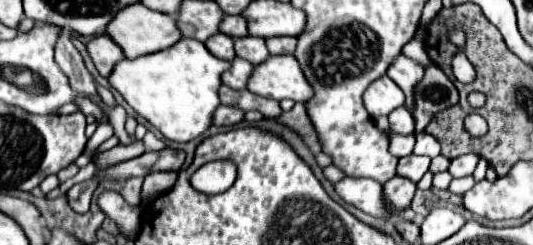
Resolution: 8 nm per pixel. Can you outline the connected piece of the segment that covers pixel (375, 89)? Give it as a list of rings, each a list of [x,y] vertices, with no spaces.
[[[387,75],[379,81],[373,81],[363,93],[363,105],[367,113],[377,119],[381,115],[389,115],[393,109],[405,105],[405,95]]]

